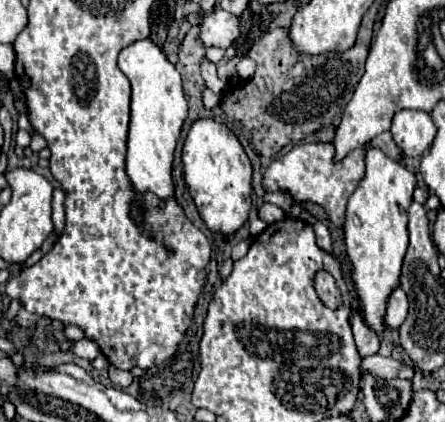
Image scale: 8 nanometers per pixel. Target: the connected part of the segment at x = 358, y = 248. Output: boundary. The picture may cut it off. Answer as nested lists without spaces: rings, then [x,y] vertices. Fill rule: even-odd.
[[[378,147],[366,149],[364,165],[366,173],[358,183],[356,191],[348,199],[344,233],[346,233],[348,257],[354,267],[352,279],[358,289],[364,319],[370,329],[382,331],[386,299],[388,293],[398,287],[400,265],[408,247],[408,229],[406,229],[408,205],[412,203],[416,177],[414,173],[408,173],[408,169],[402,163],[386,157]],[[352,215],[358,215],[360,225],[354,223]]]

